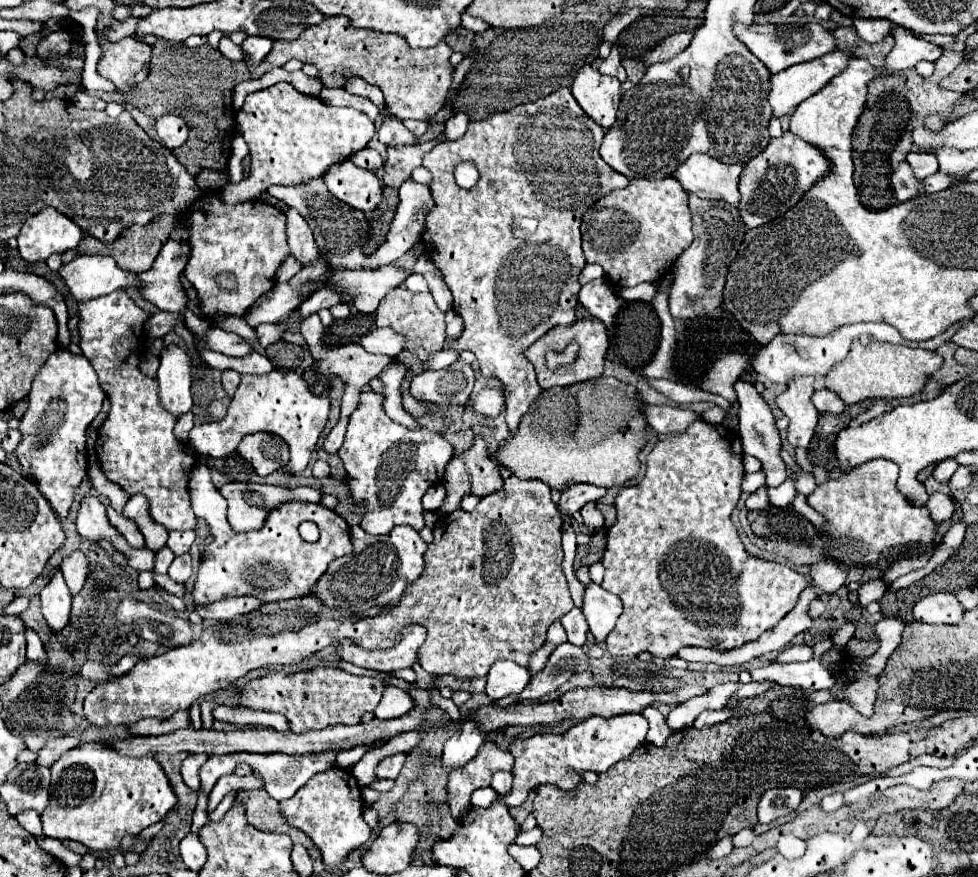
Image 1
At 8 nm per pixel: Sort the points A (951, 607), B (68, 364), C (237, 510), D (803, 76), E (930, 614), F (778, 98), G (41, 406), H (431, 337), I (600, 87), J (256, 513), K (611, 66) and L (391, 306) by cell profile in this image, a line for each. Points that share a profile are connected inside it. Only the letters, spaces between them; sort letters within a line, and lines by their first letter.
A E
B G
C J
D F
H L
I
K

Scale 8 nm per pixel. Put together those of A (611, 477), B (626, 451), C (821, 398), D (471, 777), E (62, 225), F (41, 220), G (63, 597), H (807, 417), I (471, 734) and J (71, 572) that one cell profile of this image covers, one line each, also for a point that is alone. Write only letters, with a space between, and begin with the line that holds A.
A B
C
D
E F
G
H
I
J

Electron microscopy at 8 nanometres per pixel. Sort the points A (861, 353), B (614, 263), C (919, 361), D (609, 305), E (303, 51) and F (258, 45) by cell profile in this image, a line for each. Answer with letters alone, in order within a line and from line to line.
A C
B
D
E
F

